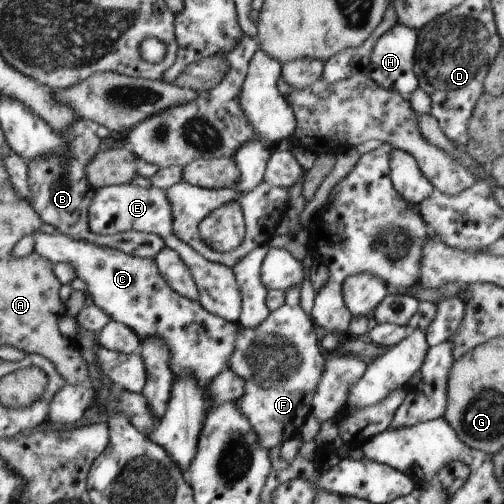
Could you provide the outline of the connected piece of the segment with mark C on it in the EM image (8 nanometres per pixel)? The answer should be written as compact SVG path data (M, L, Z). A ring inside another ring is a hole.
M47 228L35 232L33 240L32 252L53 264L69 262L75 268L78 278L86 283L90 301L105 310L113 321L133 328L142 341L147 338L165 340L173 354L171 370L176 377L195 376L206 394L207 388L213 384L211 380L229 369L235 342L243 326L211 314L200 300L191 300L177 292L160 272L156 259L129 256L121 250L75 240L61 231Z

